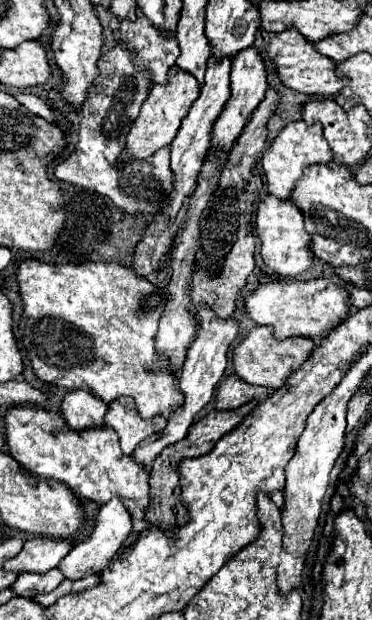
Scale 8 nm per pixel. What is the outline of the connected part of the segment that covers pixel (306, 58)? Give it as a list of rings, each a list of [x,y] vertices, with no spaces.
[[[295,29],[277,33],[271,39],[267,53],[273,59],[273,63],[277,65],[281,81],[299,93],[331,97],[331,95],[339,95],[341,89],[347,85],[347,79],[343,79],[335,73],[335,61],[327,59],[325,55],[319,55],[319,51],[315,51],[315,45],[311,41],[307,41],[303,35],[299,35],[299,31],[295,31]]]

